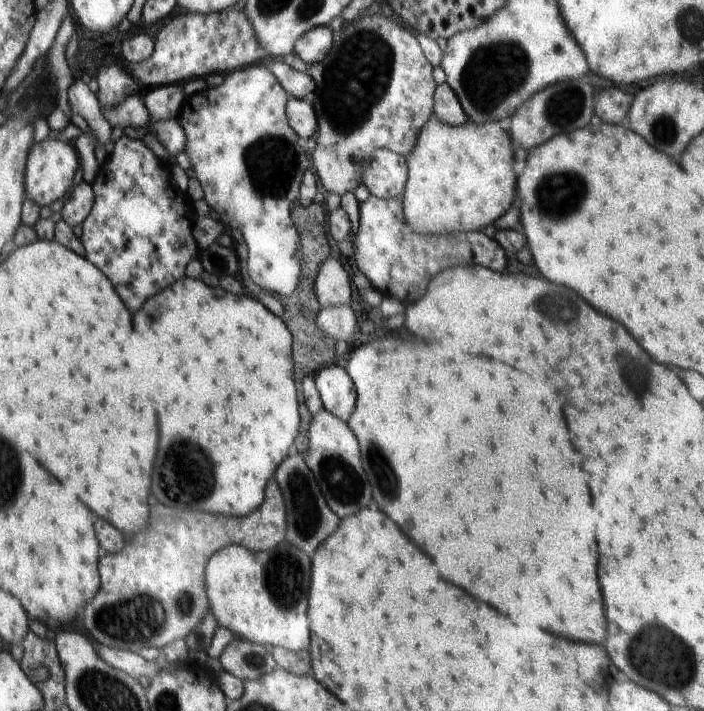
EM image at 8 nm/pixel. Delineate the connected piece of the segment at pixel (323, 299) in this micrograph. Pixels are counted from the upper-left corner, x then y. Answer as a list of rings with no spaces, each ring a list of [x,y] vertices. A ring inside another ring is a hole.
[[[328,257],[318,269],[314,290],[321,308],[346,306],[352,300],[352,280],[342,264]]]

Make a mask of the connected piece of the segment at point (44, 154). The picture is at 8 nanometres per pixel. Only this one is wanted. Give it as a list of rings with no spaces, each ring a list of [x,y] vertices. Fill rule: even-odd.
[[[50,137],[34,143],[29,148],[25,164],[25,196],[34,201],[40,208],[50,206],[58,198],[64,196],[74,181],[74,174],[78,171],[80,161],[73,148],[73,142],[59,142],[55,137]]]

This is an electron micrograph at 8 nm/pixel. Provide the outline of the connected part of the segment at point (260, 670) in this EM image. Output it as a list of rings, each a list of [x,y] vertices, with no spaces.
[[[240,638],[232,639],[219,659],[224,670],[241,681],[255,681],[278,667],[270,648]]]

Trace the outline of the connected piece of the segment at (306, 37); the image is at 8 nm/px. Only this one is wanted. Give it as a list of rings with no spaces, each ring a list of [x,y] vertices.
[[[329,25],[310,29],[296,40],[293,50],[310,66],[321,61],[330,52],[333,47],[333,35]]]

